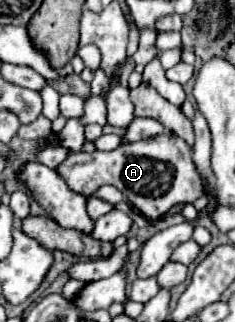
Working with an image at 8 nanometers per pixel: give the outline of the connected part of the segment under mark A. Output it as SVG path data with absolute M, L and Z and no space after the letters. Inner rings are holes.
M167 132L135 144L121 144L111 152L95 150L71 154L65 158L65 162L61 162L61 166L57 166L57 172L73 192L79 192L83 196L91 196L99 186L111 184L145 218L159 220L175 204L191 204L199 196L203 196L201 176L197 174L197 166L193 166L191 154L193 152L185 140Z

